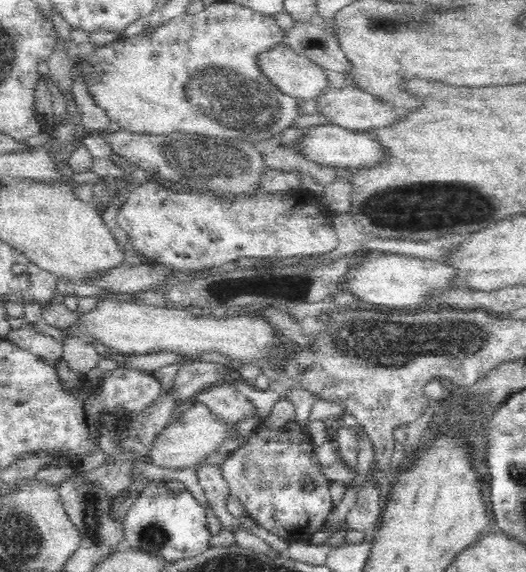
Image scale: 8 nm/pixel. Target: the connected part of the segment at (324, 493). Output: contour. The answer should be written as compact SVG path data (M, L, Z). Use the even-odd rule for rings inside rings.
M259 418L259 424L240 439L238 447L219 465L229 494L243 505L247 515L290 543L307 542L313 533L324 529L327 515L335 507L328 490L330 479L318 468L321 464L310 436L296 420L272 430ZM304 477L314 480L315 491L304 487Z

